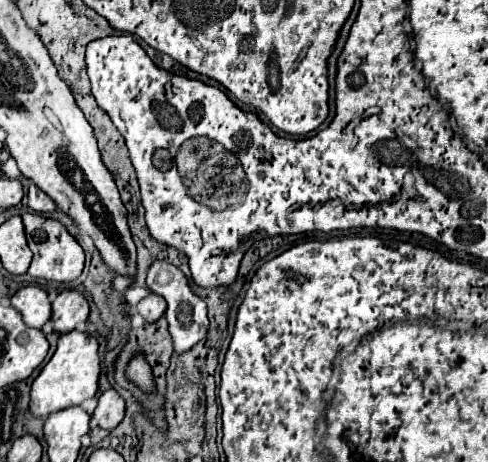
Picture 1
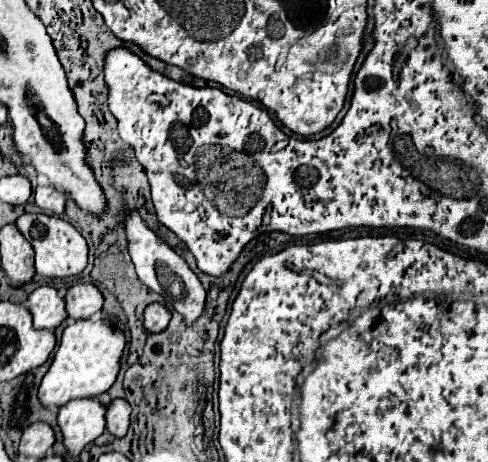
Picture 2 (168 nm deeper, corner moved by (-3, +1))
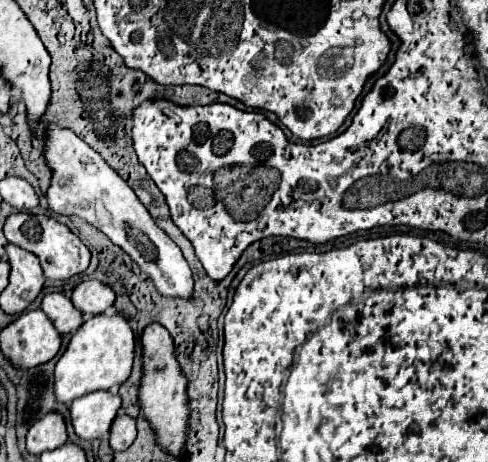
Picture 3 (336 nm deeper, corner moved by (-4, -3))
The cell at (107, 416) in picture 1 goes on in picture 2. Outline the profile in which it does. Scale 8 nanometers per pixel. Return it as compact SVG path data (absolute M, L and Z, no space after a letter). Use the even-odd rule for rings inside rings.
M115 398L109 406L107 406L107 430L113 436L125 436L127 428L129 428L129 414L131 414L131 406L127 400L123 398Z

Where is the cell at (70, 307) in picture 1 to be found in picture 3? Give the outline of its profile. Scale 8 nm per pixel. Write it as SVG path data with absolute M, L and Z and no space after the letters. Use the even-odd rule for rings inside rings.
M84 280L72 292L72 302L80 312L84 312L84 316L106 312L114 304L114 300L114 290L100 280Z

